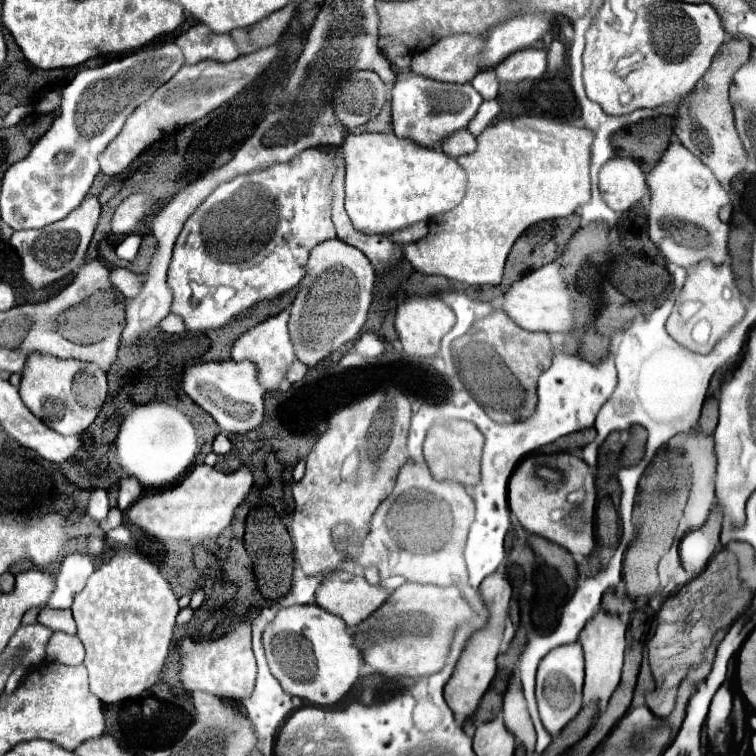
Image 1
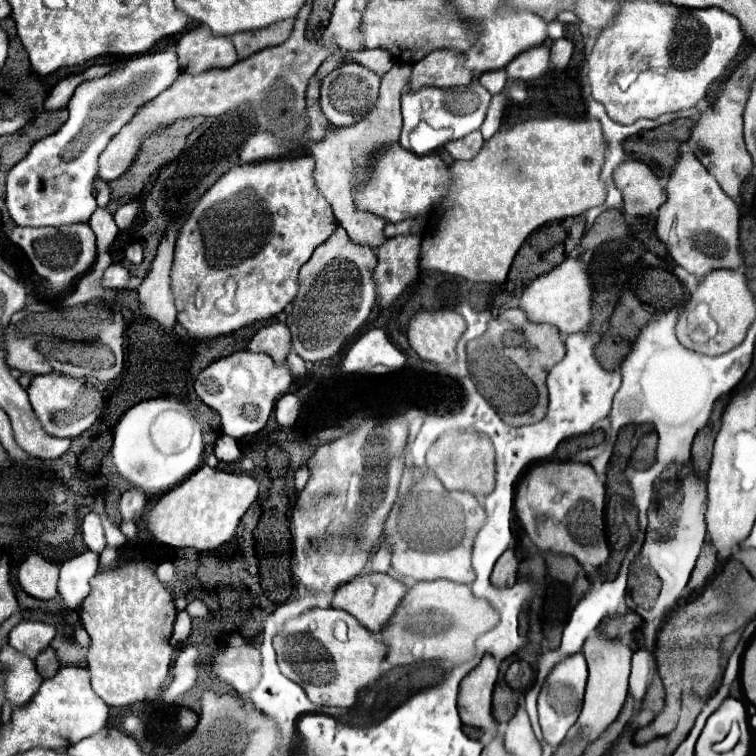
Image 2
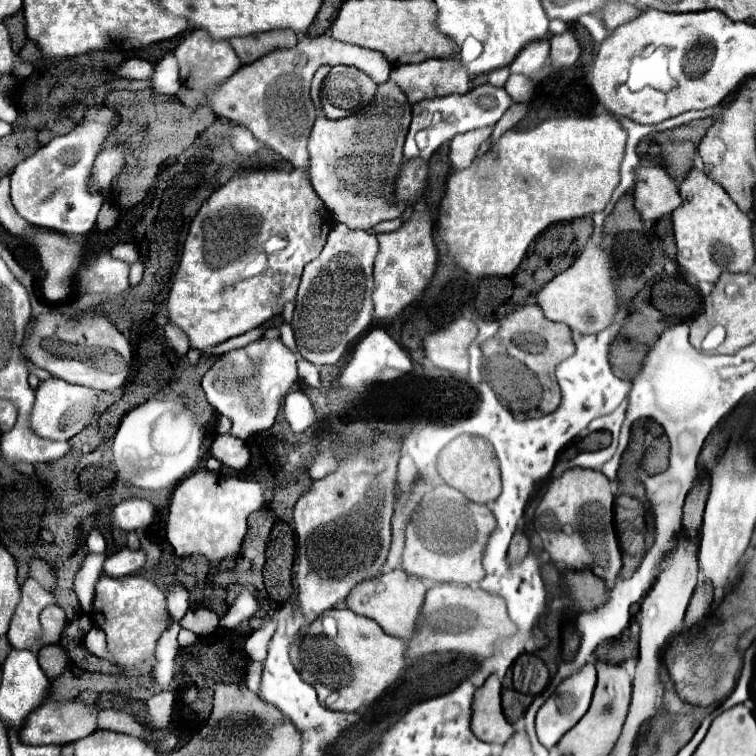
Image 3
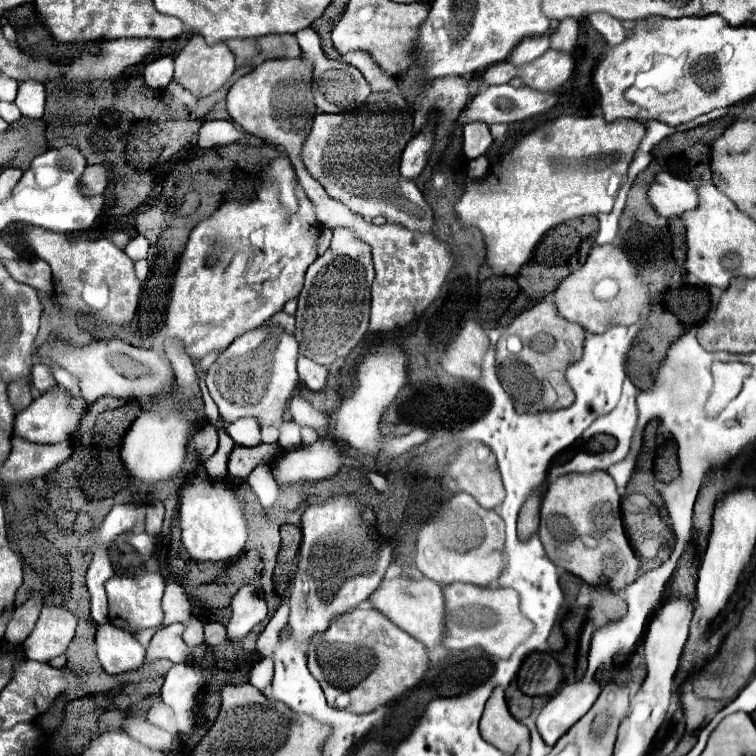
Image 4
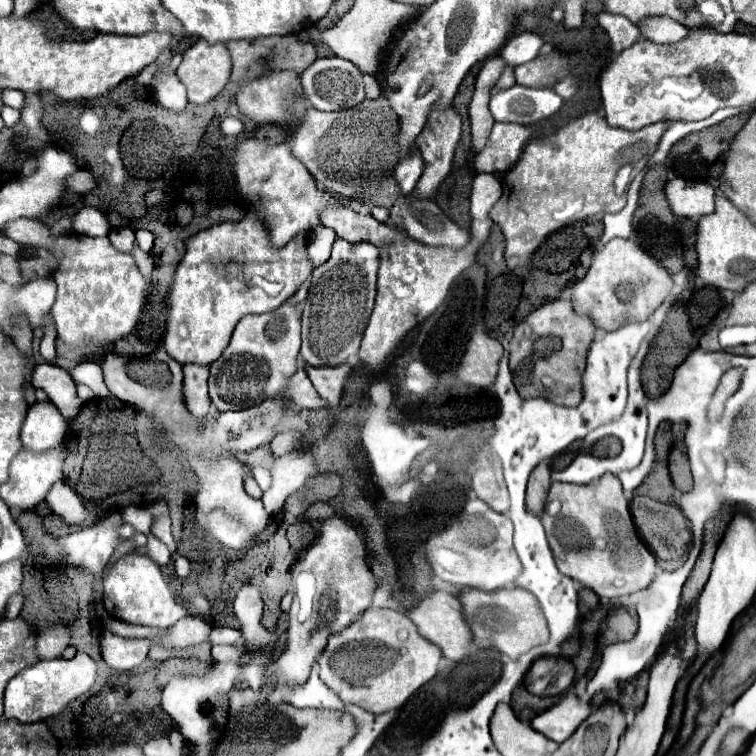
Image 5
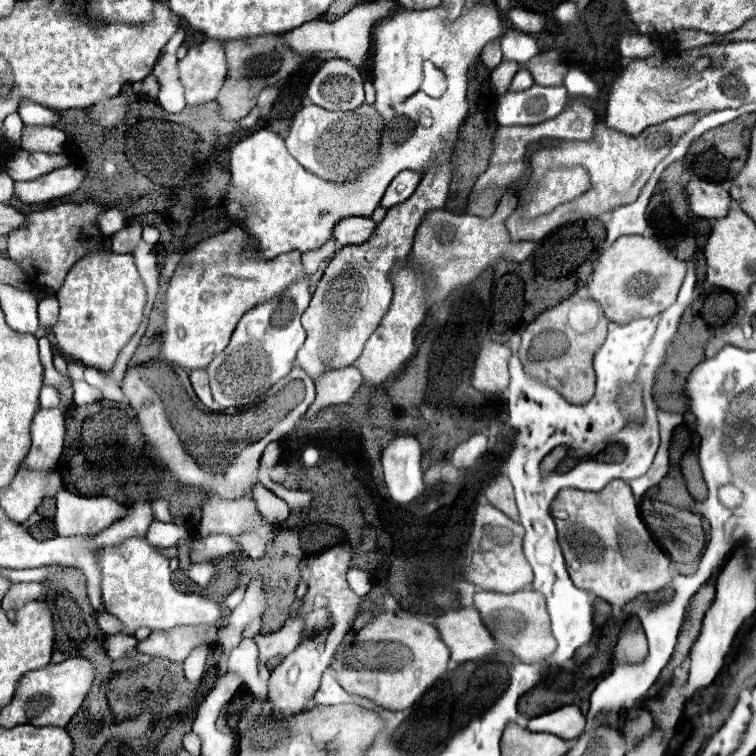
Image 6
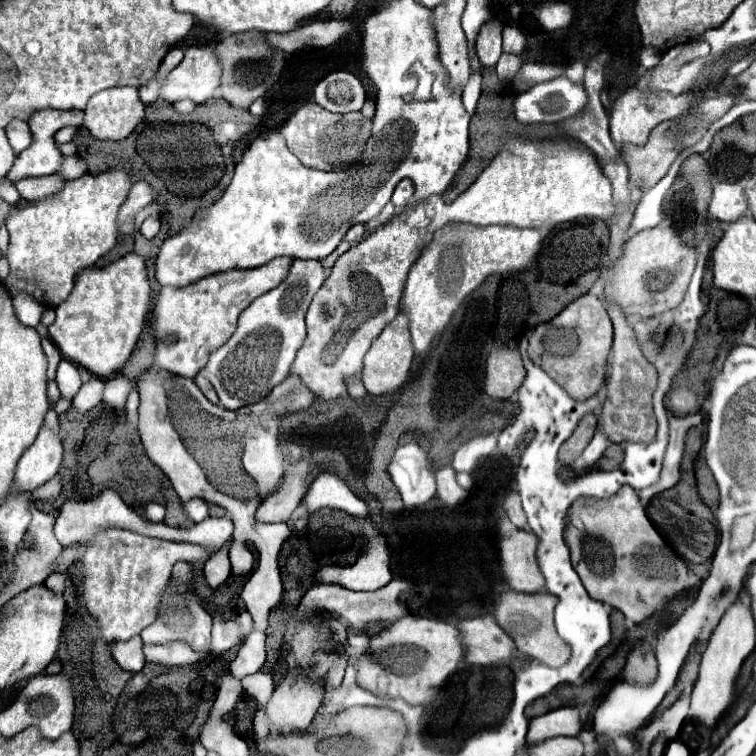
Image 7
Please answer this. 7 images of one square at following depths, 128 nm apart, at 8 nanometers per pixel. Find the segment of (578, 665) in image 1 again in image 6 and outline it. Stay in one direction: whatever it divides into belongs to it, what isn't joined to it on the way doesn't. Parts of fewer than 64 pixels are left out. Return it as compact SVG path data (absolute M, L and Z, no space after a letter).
M576 704L562 706L558 710L536 716L528 722L528 730L550 732L554 736L560 736L562 740L578 738L582 734L584 726L586 726L586 716L580 712L580 708Z

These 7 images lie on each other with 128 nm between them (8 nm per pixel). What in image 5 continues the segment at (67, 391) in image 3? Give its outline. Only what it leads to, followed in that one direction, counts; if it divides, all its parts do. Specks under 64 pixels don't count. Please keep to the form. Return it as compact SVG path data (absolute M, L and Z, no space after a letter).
M44 400L36 402L28 408L26 418L22 422L22 444L30 450L50 450L64 440L68 422L54 406L54 402Z

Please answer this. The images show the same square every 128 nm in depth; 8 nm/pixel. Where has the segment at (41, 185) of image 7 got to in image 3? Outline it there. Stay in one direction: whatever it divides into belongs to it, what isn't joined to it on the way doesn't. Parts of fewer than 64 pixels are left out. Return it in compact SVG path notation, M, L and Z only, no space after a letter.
M116 144L116 146L110 146L110 148L104 148L96 162L94 162L94 180L100 188L104 186L110 186L112 180L122 172L124 168L124 152L126 152L126 146L124 144Z

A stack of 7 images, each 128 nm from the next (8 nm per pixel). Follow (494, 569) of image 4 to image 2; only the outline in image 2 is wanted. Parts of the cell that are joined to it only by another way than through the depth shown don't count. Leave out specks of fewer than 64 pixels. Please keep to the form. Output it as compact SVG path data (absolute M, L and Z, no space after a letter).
M418 480L408 494L394 502L384 523L383 535L392 550L394 574L408 578L406 586L419 581L452 580L460 584L474 582L470 564L472 540L484 524L484 508L470 492L448 492L436 480Z

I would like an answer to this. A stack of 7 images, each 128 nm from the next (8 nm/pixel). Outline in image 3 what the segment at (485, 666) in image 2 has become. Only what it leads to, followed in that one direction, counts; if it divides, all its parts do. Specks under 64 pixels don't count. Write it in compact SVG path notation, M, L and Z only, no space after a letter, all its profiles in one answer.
M490 674L486 682L474 692L470 728L474 736L484 742L504 744L514 732L514 726L504 718L500 710L500 688L500 678Z

